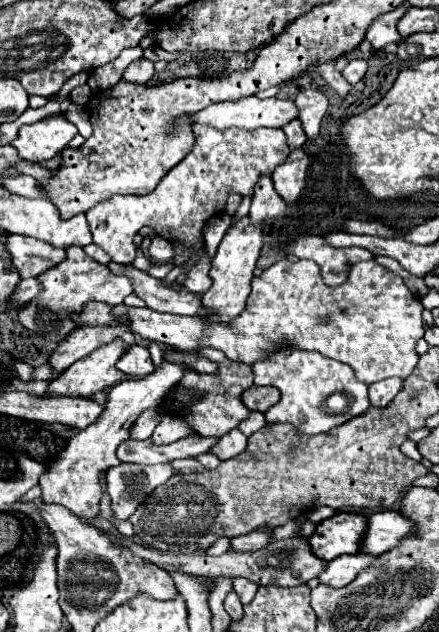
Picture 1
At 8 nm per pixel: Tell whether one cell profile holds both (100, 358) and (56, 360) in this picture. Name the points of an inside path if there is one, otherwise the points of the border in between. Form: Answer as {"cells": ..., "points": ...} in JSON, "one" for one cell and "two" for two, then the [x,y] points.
{"cells":"two","points":[[58,374],[61,374],[75,361],[86,357],[89,353],[102,346],[102,344],[107,344],[113,339],[121,338],[129,347]]}

